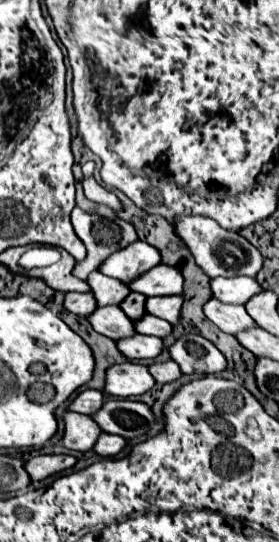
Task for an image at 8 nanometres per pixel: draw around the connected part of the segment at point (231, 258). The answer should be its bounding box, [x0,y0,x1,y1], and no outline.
[174,215,262,277]

